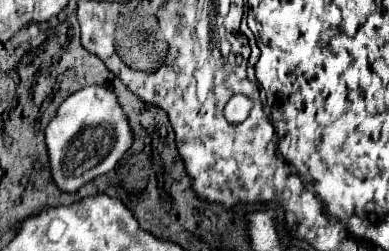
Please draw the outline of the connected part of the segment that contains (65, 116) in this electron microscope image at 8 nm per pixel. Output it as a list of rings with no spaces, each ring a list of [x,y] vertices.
[[[90,84],[70,94],[46,128],[46,146],[52,178],[64,192],[76,192],[82,184],[110,172],[132,146],[134,134],[118,96],[108,84]]]

